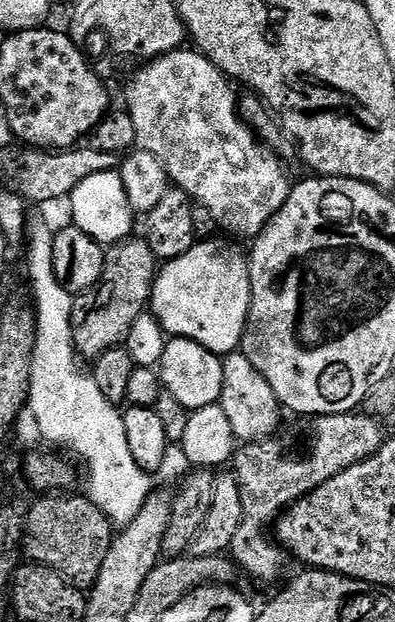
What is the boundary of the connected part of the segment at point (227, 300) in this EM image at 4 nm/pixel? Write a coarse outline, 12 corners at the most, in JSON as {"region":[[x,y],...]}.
{"region":[[209,238],[155,277],[169,337],[221,357],[251,308],[241,243]]}

